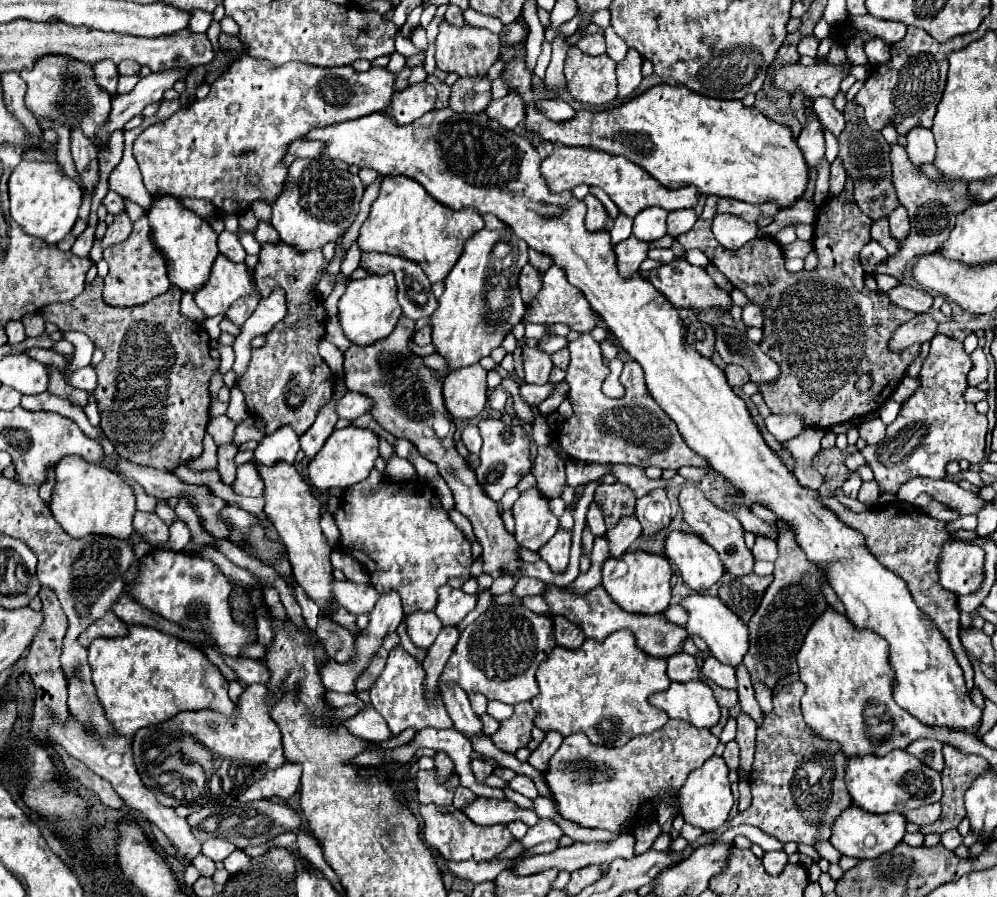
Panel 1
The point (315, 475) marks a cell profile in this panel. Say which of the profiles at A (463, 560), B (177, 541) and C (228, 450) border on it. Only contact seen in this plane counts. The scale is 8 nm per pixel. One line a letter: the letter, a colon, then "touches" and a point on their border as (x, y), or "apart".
A: touches (360, 481)
B: apart
C: apart

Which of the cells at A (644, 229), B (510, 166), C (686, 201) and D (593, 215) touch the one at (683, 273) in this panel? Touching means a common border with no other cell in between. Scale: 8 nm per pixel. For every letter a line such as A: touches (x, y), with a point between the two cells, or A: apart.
A: apart
B: touches (661, 293)
C: apart
D: apart

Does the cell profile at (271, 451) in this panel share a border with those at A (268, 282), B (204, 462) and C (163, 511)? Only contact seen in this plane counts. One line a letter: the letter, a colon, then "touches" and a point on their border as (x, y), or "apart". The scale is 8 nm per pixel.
A: touches (284, 425)
B: apart
C: apart

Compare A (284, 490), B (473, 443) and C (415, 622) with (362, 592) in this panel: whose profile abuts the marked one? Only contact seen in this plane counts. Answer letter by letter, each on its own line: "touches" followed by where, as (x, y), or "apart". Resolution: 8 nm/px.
A: touches (330, 590)
B: apart
C: apart

